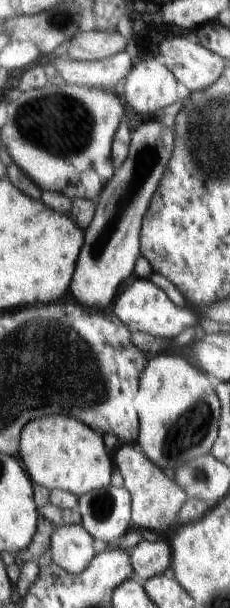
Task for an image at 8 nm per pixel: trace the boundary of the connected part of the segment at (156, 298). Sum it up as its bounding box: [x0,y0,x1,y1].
[112,278,195,339]

